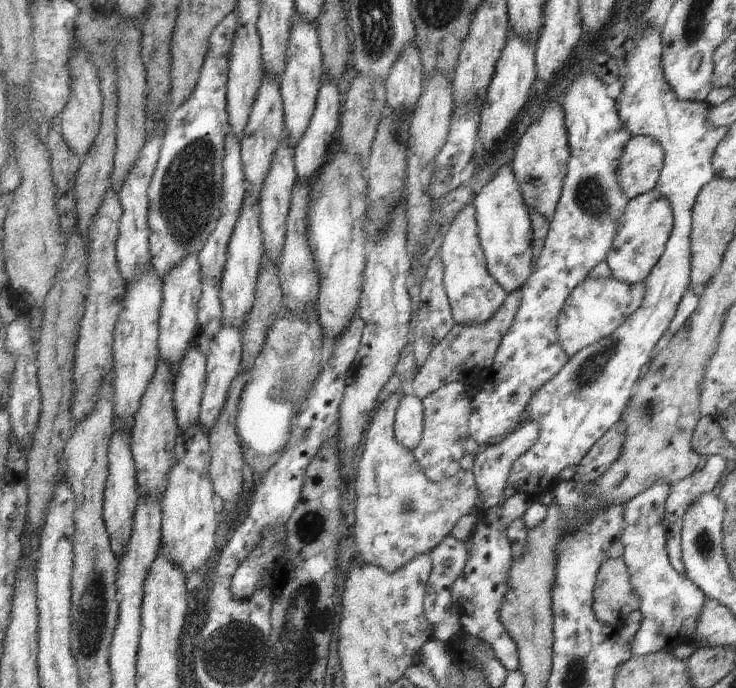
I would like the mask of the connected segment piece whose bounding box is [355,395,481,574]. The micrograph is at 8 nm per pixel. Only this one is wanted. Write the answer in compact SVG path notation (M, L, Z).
M390 396L374 414L370 426L366 430L364 451L358 464L359 472L355 480L356 508L355 508L355 548L359 560L377 565L391 574L403 569L418 556L429 555L445 540L453 526L473 510L478 510L481 496L473 471L459 469L451 478L435 483L427 478L414 452L400 442L394 431L394 424L401 397Z

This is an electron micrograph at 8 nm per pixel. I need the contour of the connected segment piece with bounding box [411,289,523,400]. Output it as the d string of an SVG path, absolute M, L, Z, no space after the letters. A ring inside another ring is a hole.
M522 290L509 293L506 303L492 316L489 322L482 325L455 325L453 330L437 345L429 355L425 366L421 368L411 383L414 394L423 400L442 386L451 384L463 376L471 374L471 370L487 370L493 366L497 351L505 335L515 324L517 313L522 303Z

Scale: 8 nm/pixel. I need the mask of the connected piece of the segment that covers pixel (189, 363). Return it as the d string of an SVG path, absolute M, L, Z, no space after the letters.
M193 342L174 380L174 403L181 429L188 429L200 419L207 375L208 357Z

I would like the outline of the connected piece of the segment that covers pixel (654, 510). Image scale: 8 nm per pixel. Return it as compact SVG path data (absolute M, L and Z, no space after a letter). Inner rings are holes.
M655 481L645 491L640 492L633 499L623 504L622 517L626 521L626 526L623 527L619 540L623 545L621 558L625 561L626 568L629 570L630 583L633 585L635 596L638 597L638 610L641 612L639 629L628 644L633 657L639 655L645 656L657 651L669 653L677 644L687 640L691 634L694 634L697 619L706 599L703 591L700 591L687 577L679 574L668 561L662 514L669 487L665 481Z

